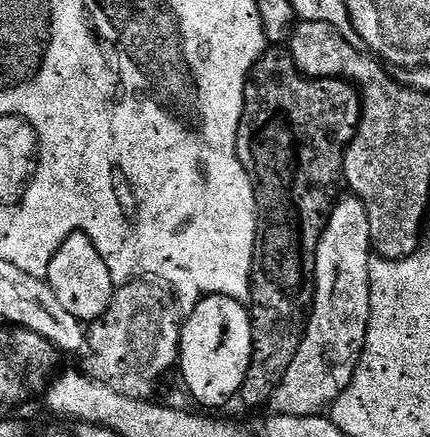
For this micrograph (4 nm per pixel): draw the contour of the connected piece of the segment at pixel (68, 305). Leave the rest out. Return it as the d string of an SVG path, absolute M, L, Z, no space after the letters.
M75 232L60 244L60 249L50 262L46 281L53 288L55 297L62 302L63 309L83 322L95 322L104 315L112 300L114 285L112 275L87 234Z

